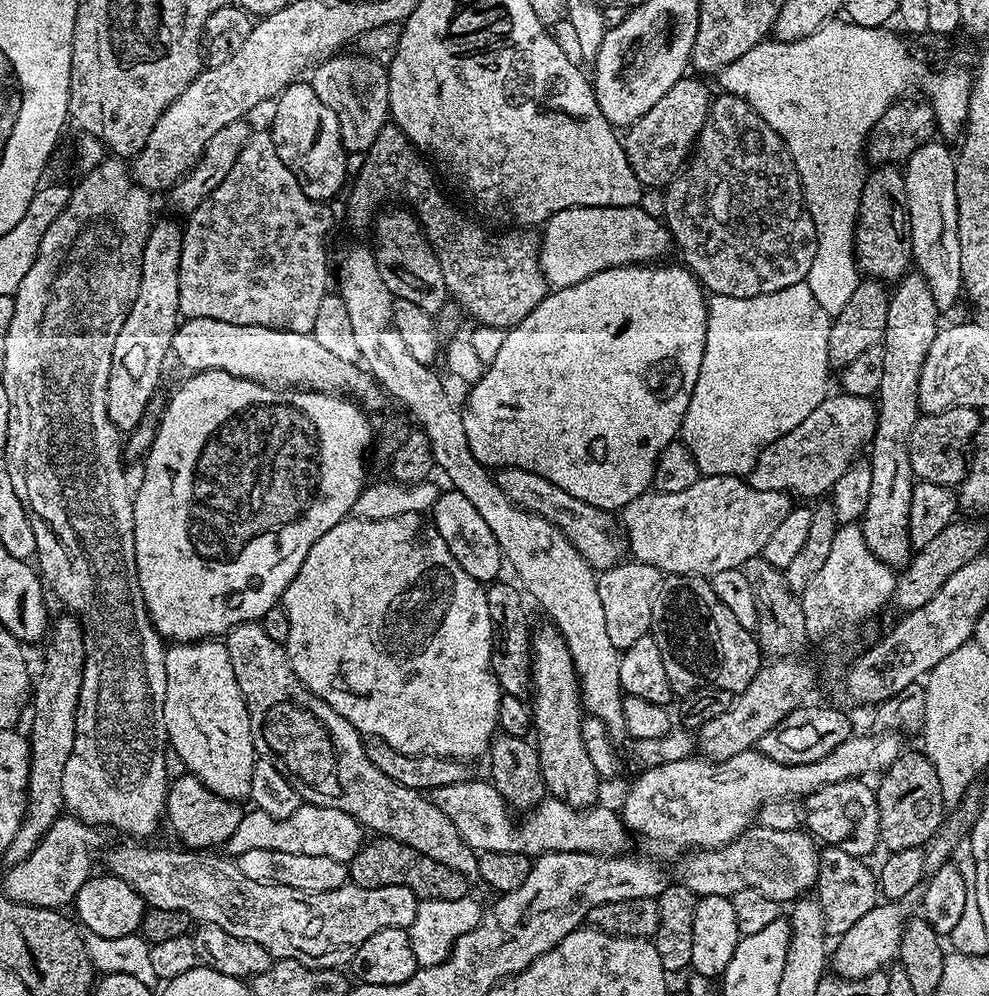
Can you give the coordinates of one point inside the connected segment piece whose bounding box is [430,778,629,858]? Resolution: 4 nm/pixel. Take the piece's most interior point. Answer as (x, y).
(480, 812)

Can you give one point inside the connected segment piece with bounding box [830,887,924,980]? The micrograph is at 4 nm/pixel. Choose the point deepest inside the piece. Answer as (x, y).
(867, 947)

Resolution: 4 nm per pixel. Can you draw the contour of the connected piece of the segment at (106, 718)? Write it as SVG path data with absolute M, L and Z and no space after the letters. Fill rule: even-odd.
M105 158L97 168L89 168L83 173L84 177L80 180L80 185L71 189L71 196L68 205L61 211L60 214L50 224L50 228L42 235L41 246L38 248L36 261L30 266L30 270L26 271L26 276L22 278L21 284L18 286L14 302L14 319L10 321L10 330L6 334L6 342L2 346L4 352L4 380L2 380L2 387L6 390L8 401L12 407L12 418L8 422L8 445L6 446L6 462L8 463L8 473L10 474L10 482L14 482L14 490L18 494L18 498L22 502L24 509L30 513L32 517L32 525L34 526L34 542L36 543L35 559L40 560L38 563L38 571L46 581L47 587L56 591L56 596L65 604L67 611L71 615L79 619L80 625L84 627L84 641L86 642L86 666L82 674L82 694L78 702L78 710L76 711L76 737L74 738L74 750L70 750L70 759L66 762L66 771L62 778L62 798L64 799L64 807L71 815L84 821L85 824L93 826L101 826L105 824L108 828L117 828L120 832L125 832L125 837L136 838L132 836L152 836L156 832L156 827L162 824L166 813L164 811L164 803L168 797L168 785L170 783L168 775L166 774L166 754L164 749L169 747L168 731L166 730L166 718L164 717L164 703L166 702L166 658L164 657L166 651L165 641L156 632L155 626L152 625L152 619L148 613L146 602L142 598L142 586L138 582L138 574L136 573L136 555L134 554L134 506L132 505L132 498L134 495L133 485L128 485L128 476L124 473L124 460L122 455L122 433L113 426L108 420L107 410L107 394L108 383L110 382L110 362L114 358L114 341L118 339L118 330L122 330L122 322L126 322L126 314L130 310L130 306L134 302L134 298L140 289L140 271L142 270L142 250L146 246L146 238L149 230L152 229L154 215L152 216L152 200L147 188L136 183L129 165L121 162L116 158Z

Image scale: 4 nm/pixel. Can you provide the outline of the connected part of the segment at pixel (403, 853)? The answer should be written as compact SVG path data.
M372 838L362 845L358 850L356 857L350 861L350 880L351 883L362 886L363 888L381 888L382 886L406 886L416 897L421 901L423 900L432 900L432 899L461 899L466 895L469 895L470 885L468 879L461 874L458 870L452 870L450 866L442 866L442 862L434 862L434 858L426 858L426 854L418 854L418 850L414 850L410 846L406 846L402 842L397 840L390 840L387 838Z

